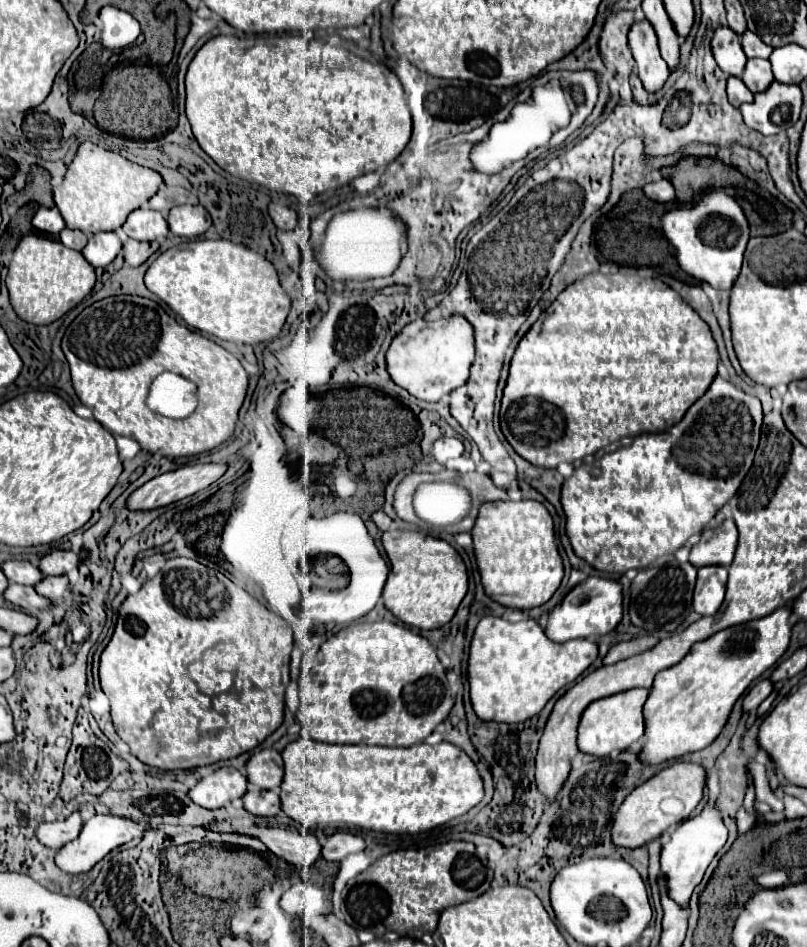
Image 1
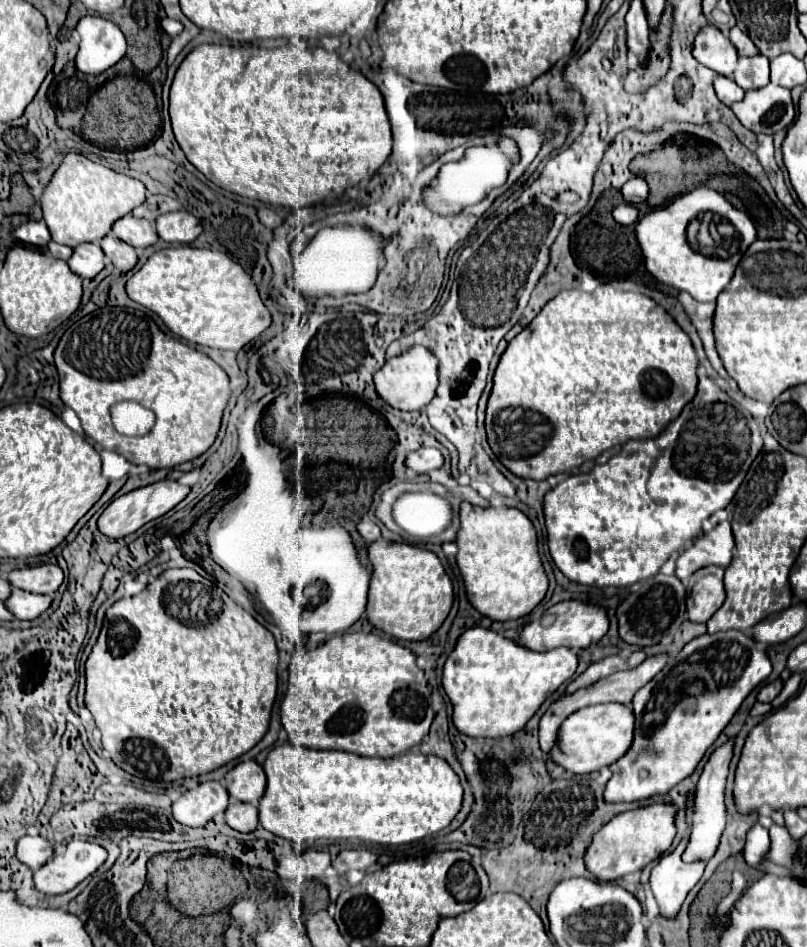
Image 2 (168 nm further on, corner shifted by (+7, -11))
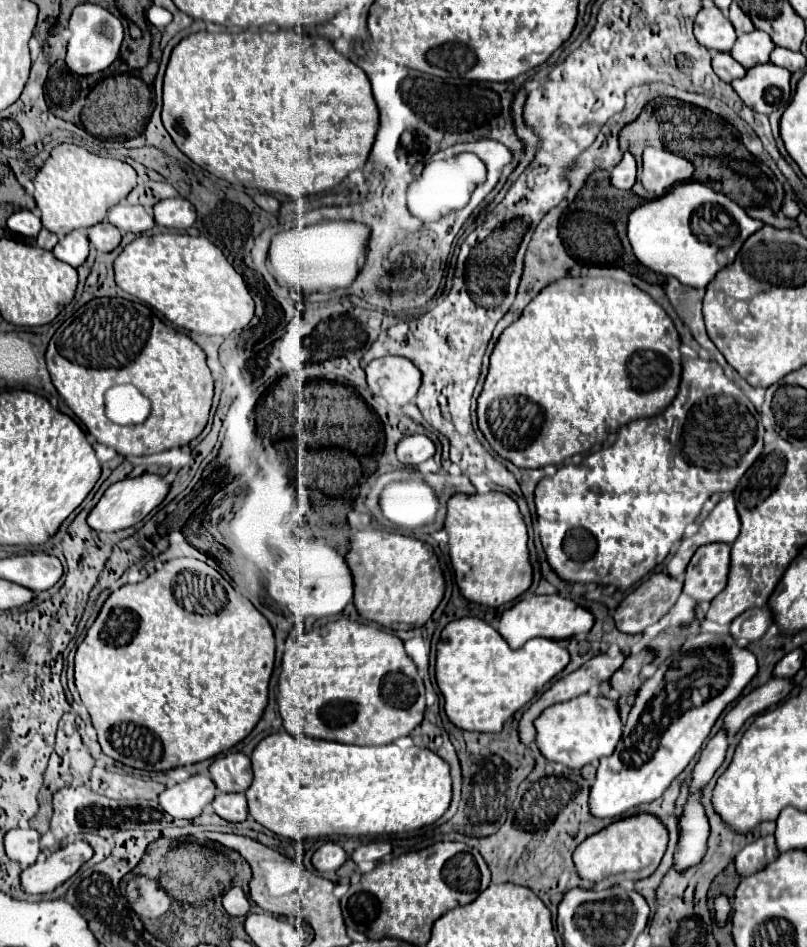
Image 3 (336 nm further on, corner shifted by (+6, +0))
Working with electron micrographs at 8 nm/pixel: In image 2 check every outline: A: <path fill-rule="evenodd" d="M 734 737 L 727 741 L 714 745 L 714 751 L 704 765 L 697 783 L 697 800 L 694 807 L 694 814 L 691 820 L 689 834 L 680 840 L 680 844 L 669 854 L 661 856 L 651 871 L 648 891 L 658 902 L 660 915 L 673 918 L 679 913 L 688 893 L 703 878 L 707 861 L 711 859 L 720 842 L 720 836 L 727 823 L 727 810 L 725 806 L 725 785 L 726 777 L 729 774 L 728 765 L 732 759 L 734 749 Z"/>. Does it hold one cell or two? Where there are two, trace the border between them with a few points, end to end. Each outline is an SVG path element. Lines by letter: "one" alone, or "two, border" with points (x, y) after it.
A: two, border (689, 833), (687, 845), (681, 856), (686, 861), (698, 857), (706, 861)

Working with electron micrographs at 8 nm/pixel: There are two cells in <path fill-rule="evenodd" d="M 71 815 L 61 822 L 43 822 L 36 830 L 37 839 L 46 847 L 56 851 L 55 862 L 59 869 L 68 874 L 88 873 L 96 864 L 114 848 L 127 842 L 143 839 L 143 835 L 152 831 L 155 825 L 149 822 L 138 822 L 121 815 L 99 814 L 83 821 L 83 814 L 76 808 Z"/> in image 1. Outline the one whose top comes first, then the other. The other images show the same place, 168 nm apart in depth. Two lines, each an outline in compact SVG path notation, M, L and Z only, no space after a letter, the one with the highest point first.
M76 808L61 822L43 822L36 830L37 839L53 851L59 851L75 840L83 828L83 814Z
M99 814L94 815L85 821L79 836L69 842L64 848L56 851L55 862L59 869L68 874L88 873L96 864L102 862L102 859L114 848L123 846L127 842L143 839L143 835L152 831L155 825L149 822L138 822L131 818L121 815Z

